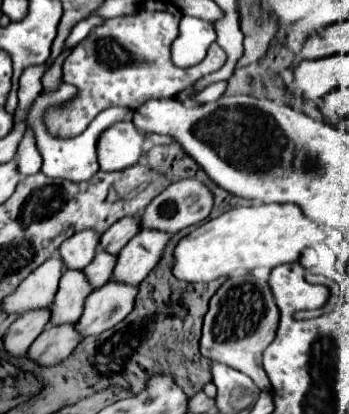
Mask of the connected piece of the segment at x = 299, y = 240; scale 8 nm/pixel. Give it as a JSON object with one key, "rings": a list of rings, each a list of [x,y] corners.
{"rings":[[[296,204],[238,206],[204,222],[176,244],[172,274],[184,282],[212,282],[228,276],[236,268],[274,268],[278,264],[296,262],[302,250],[320,238],[320,228],[306,218]]]}

